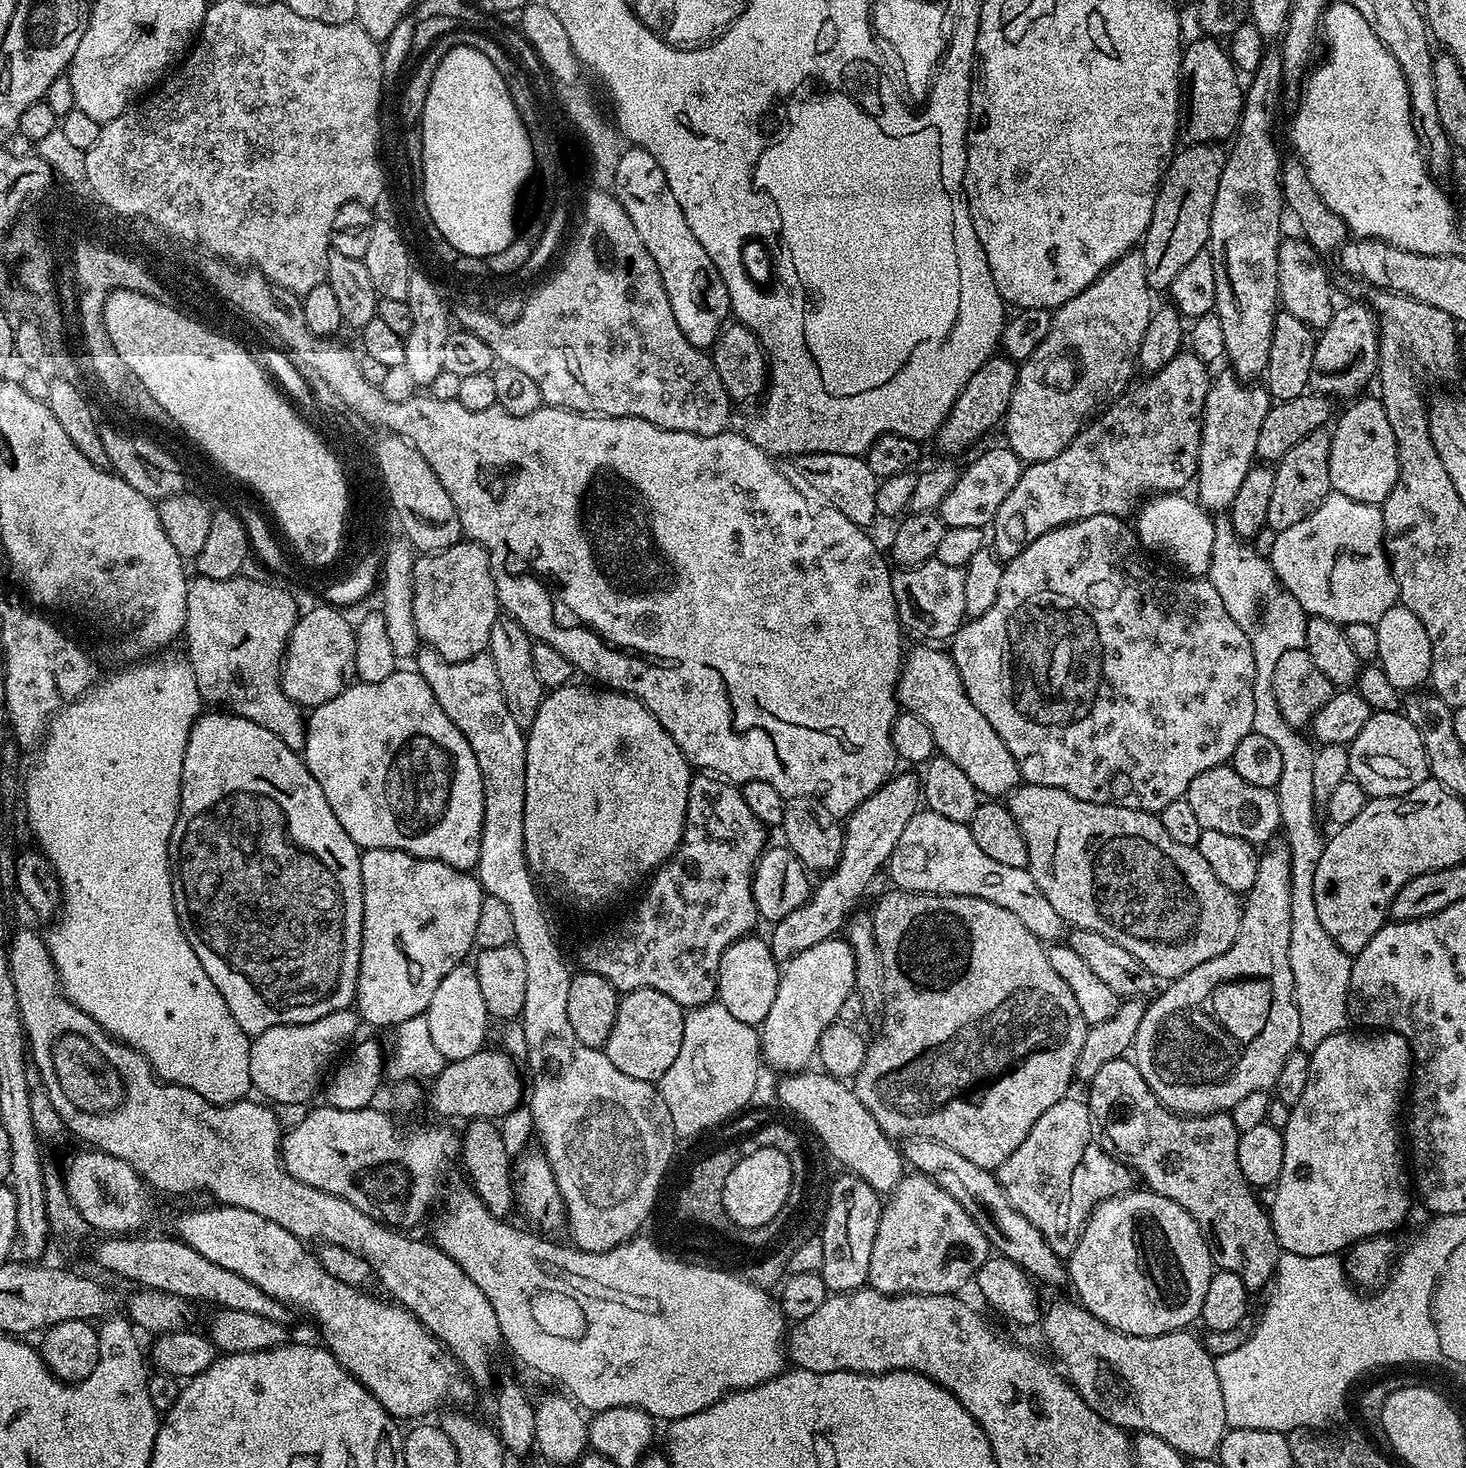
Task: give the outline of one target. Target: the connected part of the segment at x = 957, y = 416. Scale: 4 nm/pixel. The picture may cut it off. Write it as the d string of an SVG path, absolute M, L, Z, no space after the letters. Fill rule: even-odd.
M994 354L966 382L962 394L954 402L950 414L936 431L934 443L948 456L956 456L976 444L992 427L999 425L1010 406L1010 398L1016 385L1017 365L1003 354Z

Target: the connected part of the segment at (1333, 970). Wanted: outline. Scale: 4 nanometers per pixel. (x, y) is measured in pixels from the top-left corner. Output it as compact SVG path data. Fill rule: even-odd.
M1217 527L1216 533L1214 534L1214 550L1210 554L1210 566L1206 573L1206 579L1214 586L1214 590L1218 590L1218 595L1222 597L1222 606L1226 606L1226 614L1230 614L1230 618L1234 618L1234 622L1238 622L1240 629L1250 638L1250 646L1254 654L1254 674L1256 675L1254 678L1254 726L1252 727L1252 731L1263 734L1266 738L1270 738L1270 742L1274 742L1274 746L1278 746L1278 750L1282 753L1282 778L1278 778L1274 791L1278 798L1278 806L1280 807L1282 838L1290 846L1290 970L1294 974L1294 990L1292 993L1296 999L1298 1018L1300 1019L1300 1048L1310 1054L1315 1048L1322 1046L1322 1042L1326 1042L1326 1038L1345 1031L1346 1025L1349 1023L1348 991L1350 990L1350 974L1352 973L1353 957L1340 949L1334 942L1334 938L1330 938L1330 934L1326 934L1326 929L1322 927L1322 922L1318 922L1318 906L1314 906L1314 870L1318 870L1318 858L1322 858L1322 850L1326 843L1325 837L1323 835L1320 837L1320 824L1316 821L1316 811L1318 811L1318 805L1314 798L1314 758L1316 757L1316 752L1314 751L1313 745L1307 739L1304 741L1300 737L1301 733L1297 729L1292 728L1286 722L1286 718L1282 718L1282 712L1278 710L1278 698L1274 698L1274 666L1278 666L1278 661L1282 659L1282 654L1304 647L1304 643L1306 642L1306 626L1310 617L1308 613L1304 612L1302 606L1299 605L1298 599L1294 598L1294 595L1290 594L1287 589L1281 587L1280 580L1272 569L1269 557L1264 554L1259 556L1251 548L1252 546L1249 541L1241 540L1232 527Z

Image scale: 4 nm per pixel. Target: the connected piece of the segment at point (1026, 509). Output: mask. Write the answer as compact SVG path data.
M1191 350L1181 351L1170 362L1166 362L1166 366L1162 366L1162 370L1145 375L1141 384L1133 383L1099 416L1085 424L1083 430L1066 446L1066 450L1062 450L1062 454L1054 454L1054 458L1050 458L1046 462L1027 465L1021 471L1018 484L1014 486L1014 490L1010 490L1010 494L1006 494L1006 502L1002 502L1002 506L998 506L998 514L993 518L990 525L990 544L1000 560L1007 562L1014 559L1023 548L1030 546L1030 542L1034 542L1042 534L1046 534L1063 524L1078 522L1082 518L1090 518L1094 514L1110 514L1124 518L1129 515L1128 511L1131 513L1137 507L1141 498L1147 497L1149 494L1176 494L1184 490L1187 484L1189 487L1196 479L1196 467L1200 453L1200 421L1204 419L1204 403L1210 383L1208 370L1210 370L1209 365L1201 361Z

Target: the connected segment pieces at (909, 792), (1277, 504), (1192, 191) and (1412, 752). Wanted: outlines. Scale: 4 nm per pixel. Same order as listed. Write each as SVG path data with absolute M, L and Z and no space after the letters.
M897 771L886 781L885 784L874 794L870 794L870 798L866 798L858 807L846 817L848 824L844 828L844 836L842 835L842 843L844 846L843 854L840 855L840 861L836 863L835 868L831 869L823 877L824 880L820 885L811 889L808 901L802 906L798 906L798 910L794 910L790 914L786 914L786 918L782 918L771 929L770 943L772 953L778 962L786 962L791 956L801 952L803 948L814 946L823 940L833 939L837 935L836 932L845 927L846 921L857 911L860 899L864 896L864 891L872 884L872 879L885 871L886 865L889 863L891 855L894 854L894 846L898 846L898 840L902 836L902 830L906 828L907 822L921 807L922 804L922 780L919 775L916 776L912 772Z
M1327 431L1312 432L1298 446L1294 446L1275 465L1274 490L1270 493L1270 508L1266 510L1267 527L1273 528L1273 533L1280 533L1297 525L1312 511L1319 508L1319 504L1332 491L1330 482L1330 446L1331 435Z
M1219 143L1188 144L1173 155L1168 171L1160 181L1154 202L1154 214L1142 241L1146 282L1152 287L1153 293L1160 294L1163 288L1164 291L1171 289L1174 277L1194 259L1194 254L1205 251L1210 234L1210 214L1214 210L1214 198L1218 194L1218 178L1222 178L1225 155L1225 149Z
M1399 711L1373 712L1370 722L1362 726L1358 738L1347 745L1350 766L1348 775L1362 786L1369 797L1401 796L1429 779L1428 759L1422 738Z

